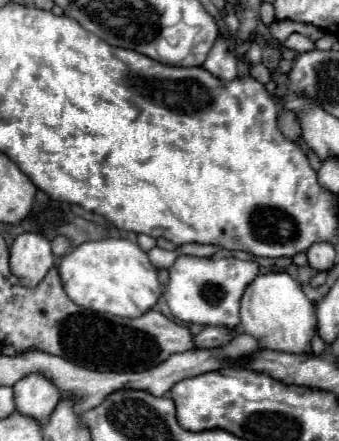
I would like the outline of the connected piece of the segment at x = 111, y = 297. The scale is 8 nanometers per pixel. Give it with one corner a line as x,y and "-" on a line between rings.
103,238
83,242
57,260
57,272
65,294
83,308
95,312
109,312
115,316
141,316
155,306
161,286
157,270
151,266
147,254
131,240

